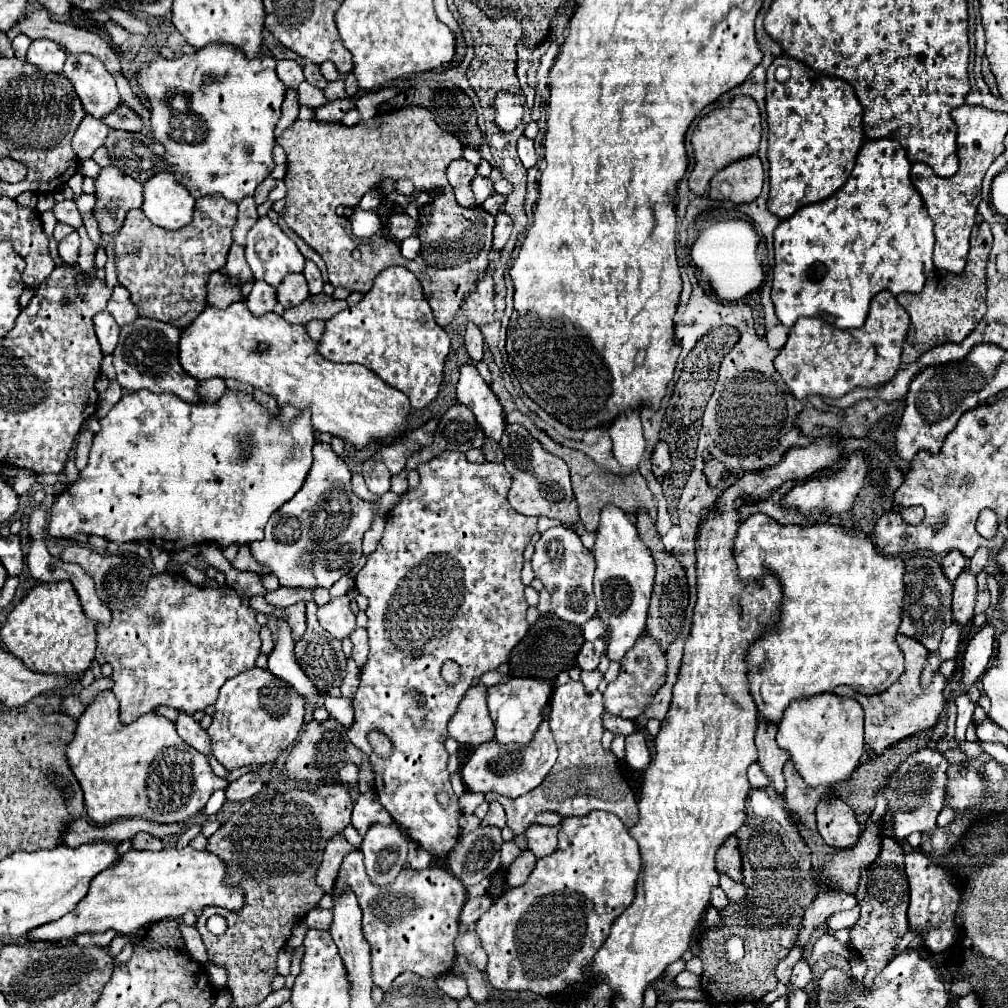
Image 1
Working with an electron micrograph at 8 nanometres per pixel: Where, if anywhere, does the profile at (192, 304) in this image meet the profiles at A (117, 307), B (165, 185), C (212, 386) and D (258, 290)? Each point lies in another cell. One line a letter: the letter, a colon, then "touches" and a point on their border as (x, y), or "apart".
A: touches (130, 297)
B: touches (168, 228)
C: apart
D: apart

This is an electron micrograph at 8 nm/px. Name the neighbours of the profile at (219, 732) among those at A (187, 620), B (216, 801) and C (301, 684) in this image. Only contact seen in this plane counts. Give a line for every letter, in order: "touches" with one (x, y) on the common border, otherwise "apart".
A: touches (230, 678)
B: apart
C: touches (286, 682)

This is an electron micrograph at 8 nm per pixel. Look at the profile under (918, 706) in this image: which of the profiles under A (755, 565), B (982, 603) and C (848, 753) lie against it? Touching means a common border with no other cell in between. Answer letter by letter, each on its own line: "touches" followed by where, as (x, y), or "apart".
A: touches (897, 677)
B: apart
C: touches (862, 719)

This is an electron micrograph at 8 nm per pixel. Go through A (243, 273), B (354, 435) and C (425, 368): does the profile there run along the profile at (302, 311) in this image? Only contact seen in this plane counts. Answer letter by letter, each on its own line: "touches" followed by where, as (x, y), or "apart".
A: apart
B: touches (292, 322)
C: touches (337, 312)

